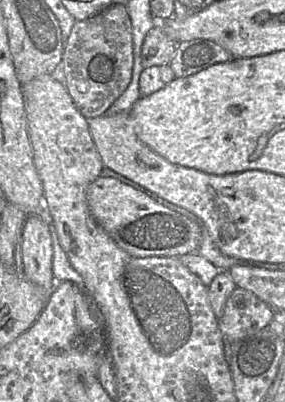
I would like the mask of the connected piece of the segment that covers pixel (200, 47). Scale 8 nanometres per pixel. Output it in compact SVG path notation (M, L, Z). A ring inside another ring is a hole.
M194 39L179 43L169 65L175 77L183 77L232 59L231 53L215 42Z

